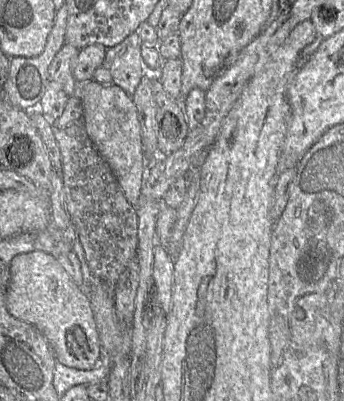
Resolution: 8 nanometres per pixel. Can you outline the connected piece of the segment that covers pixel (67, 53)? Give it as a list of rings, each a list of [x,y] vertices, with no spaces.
[[[64,44],[49,66],[49,81],[61,84],[70,97],[77,94],[79,83],[73,70],[80,50],[70,44]]]

